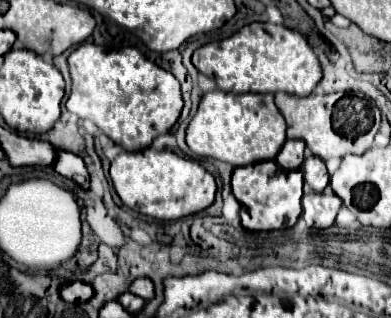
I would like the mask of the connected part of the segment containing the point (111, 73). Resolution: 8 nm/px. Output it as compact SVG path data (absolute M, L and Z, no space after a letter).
M81 44L77 46L69 58L69 72L71 72L71 80L73 80L73 88L71 88L71 96L67 100L67 110L77 114L79 118L91 120L95 122L103 134L107 134L115 144L119 144L121 148L135 152L135 150L143 150L147 148L157 136L169 132L169 128L177 122L181 108L183 108L183 98L181 98L181 88L177 78L159 68L157 64L153 64L151 60L147 60L137 48L125 48L121 52L105 52L101 46L95 44Z

